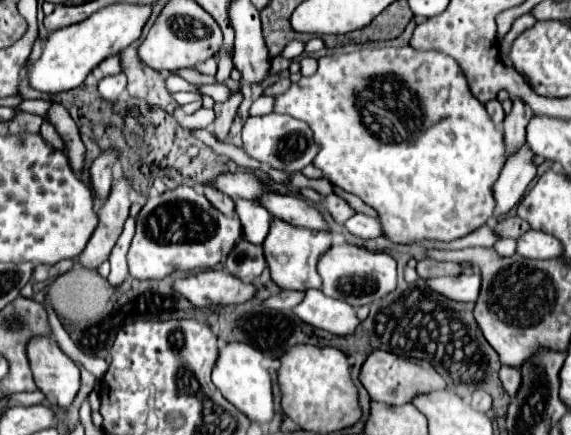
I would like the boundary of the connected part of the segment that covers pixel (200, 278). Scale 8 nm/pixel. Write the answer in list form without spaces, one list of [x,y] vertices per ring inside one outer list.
[[[202,270],[174,280],[174,290],[186,296],[194,306],[240,304],[254,296],[254,286],[222,270]]]

